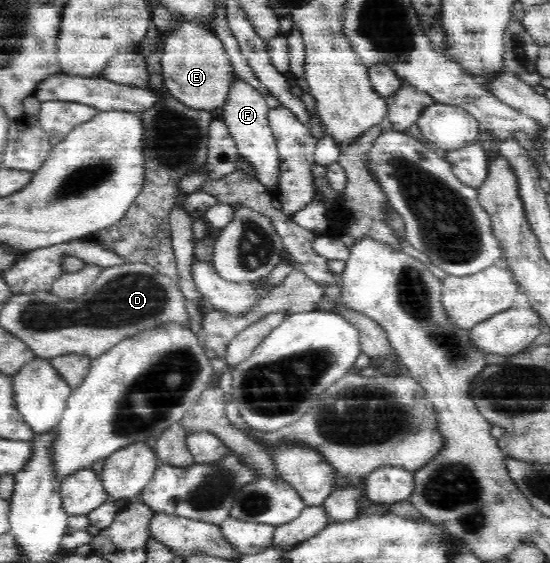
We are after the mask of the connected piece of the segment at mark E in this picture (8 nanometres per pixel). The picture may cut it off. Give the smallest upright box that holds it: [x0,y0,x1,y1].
[161,22,233,112]

